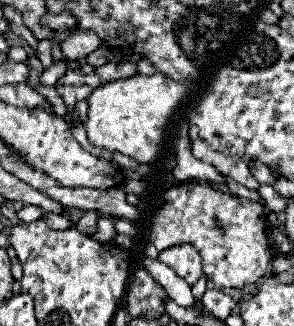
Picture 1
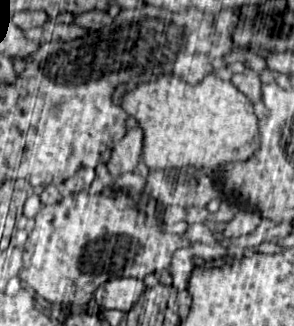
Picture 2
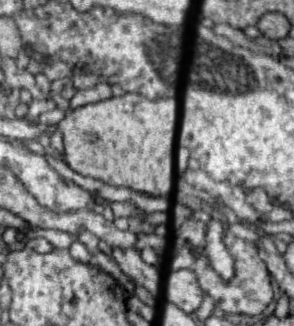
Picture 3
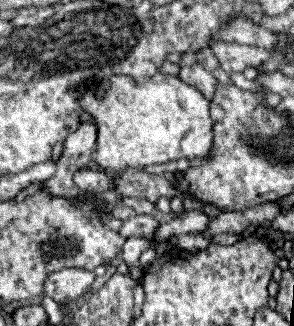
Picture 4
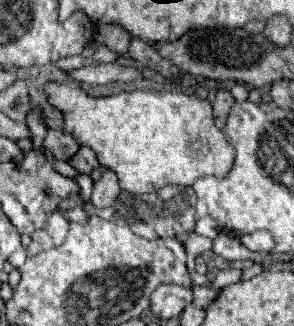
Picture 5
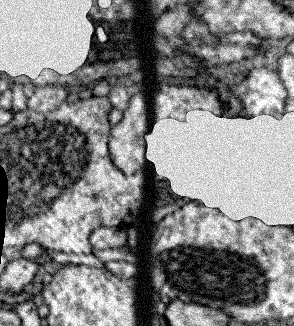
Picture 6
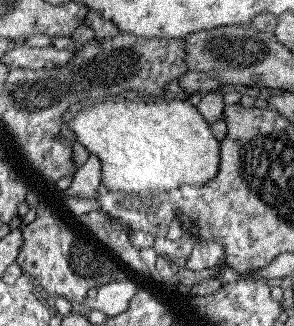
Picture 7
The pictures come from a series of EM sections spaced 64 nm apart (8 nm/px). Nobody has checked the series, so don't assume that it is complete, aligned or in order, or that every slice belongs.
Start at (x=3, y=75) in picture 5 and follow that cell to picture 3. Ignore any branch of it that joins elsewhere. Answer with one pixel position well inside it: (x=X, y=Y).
(x=272, y=26)

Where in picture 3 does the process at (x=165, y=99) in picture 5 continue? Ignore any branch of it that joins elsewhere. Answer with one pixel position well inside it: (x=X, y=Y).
(x=129, y=141)

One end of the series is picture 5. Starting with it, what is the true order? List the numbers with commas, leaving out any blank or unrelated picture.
5, 6, 7, 2, 4, 1, 3

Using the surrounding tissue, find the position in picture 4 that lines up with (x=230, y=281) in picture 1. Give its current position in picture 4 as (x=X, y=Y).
(x=14, y=293)

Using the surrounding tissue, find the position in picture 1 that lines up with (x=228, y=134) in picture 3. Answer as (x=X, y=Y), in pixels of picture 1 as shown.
(x=230, y=103)

